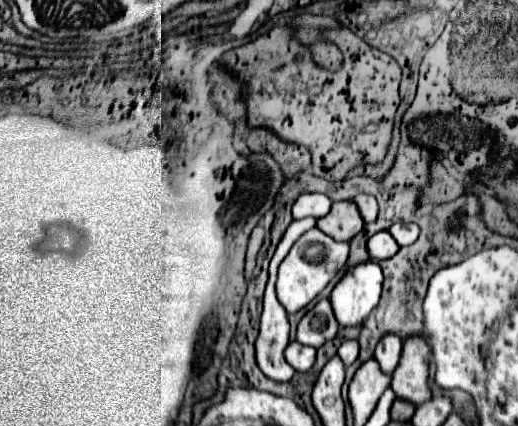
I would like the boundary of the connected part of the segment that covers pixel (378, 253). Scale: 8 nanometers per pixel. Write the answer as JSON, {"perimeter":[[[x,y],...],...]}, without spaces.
{"perimeter":[[[378,232],[368,240],[368,252],[370,252],[372,260],[392,258],[398,250],[400,250],[400,246],[388,232]]]}

